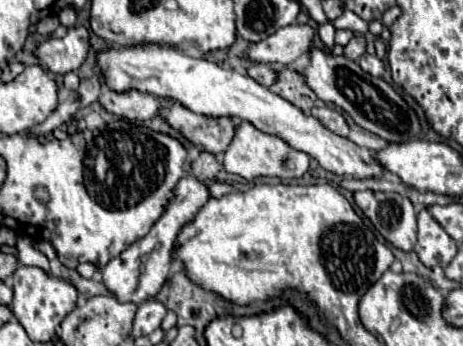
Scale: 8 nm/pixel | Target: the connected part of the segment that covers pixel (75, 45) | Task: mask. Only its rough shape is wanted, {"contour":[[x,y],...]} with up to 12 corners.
{"contour":[[70,28],[34,50],[52,74],[78,70],[88,56],[88,30]]}

